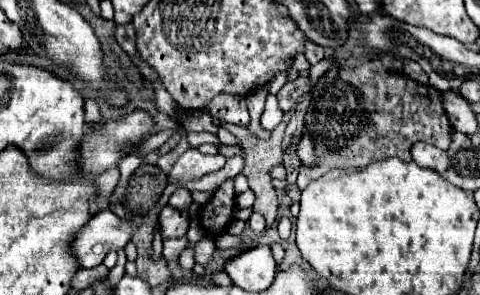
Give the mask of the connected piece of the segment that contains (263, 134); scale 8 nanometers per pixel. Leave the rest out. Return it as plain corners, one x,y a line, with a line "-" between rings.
268,85
258,87
258,89
256,89
256,91
252,91
250,95
246,95
248,109
250,109
250,125
248,125
248,129
250,129
254,135
258,135
260,139
270,137
270,131
260,129
260,115
262,115
262,111
264,111
266,95
268,95

